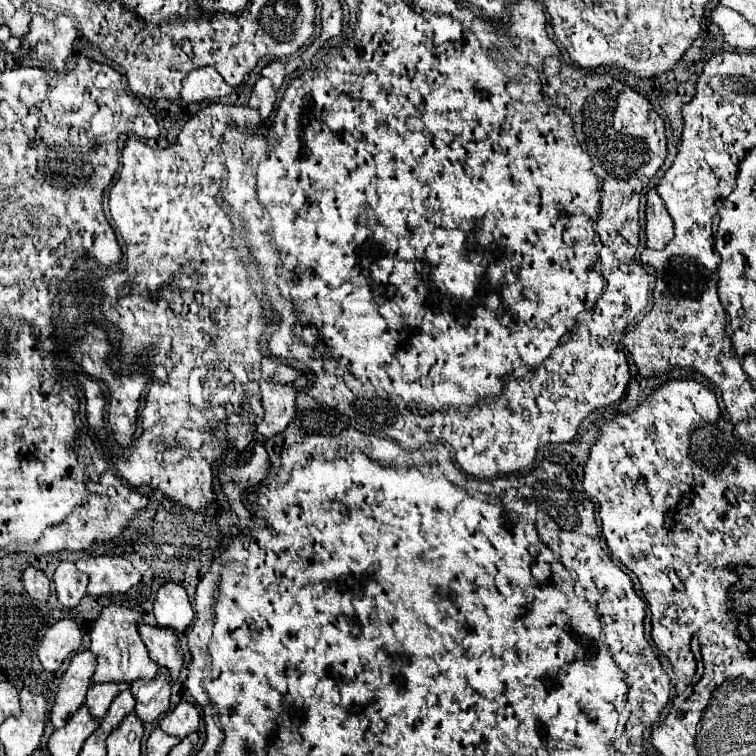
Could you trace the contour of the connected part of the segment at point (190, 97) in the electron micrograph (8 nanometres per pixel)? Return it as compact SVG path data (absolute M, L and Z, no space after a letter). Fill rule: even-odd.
M210 66L190 72L182 82L182 100L184 104L196 104L204 100L214 100L232 94L234 88L224 82L224 78Z

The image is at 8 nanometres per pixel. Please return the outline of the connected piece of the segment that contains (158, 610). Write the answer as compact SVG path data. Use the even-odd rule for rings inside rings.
M176 582L162 584L154 602L154 614L158 626L168 626L178 632L184 632L194 620L194 612L184 586Z

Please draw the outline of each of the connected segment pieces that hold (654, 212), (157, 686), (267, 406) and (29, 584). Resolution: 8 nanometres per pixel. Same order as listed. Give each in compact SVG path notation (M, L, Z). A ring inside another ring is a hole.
M654 188L648 190L646 198L648 198L646 202L646 246L654 250L662 250L674 234L672 218Z
M158 670L152 680L138 680L130 686L136 698L136 716L144 722L154 722L170 708L170 674L168 670Z
M262 382L262 406L264 406L264 420L258 424L258 432L266 438L272 438L288 428L288 424L296 416L296 384L282 384L270 386Z
M26 566L24 572L22 572L22 582L24 582L24 588L28 590L28 594L40 602L46 602L48 600L48 594L50 594L50 582L46 578L46 574L40 570L40 568L34 568L34 566Z

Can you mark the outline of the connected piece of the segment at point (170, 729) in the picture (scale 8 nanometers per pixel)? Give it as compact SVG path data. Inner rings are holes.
M182 700L170 714L166 714L160 720L160 728L166 734L178 736L178 738L184 738L190 732L198 730L198 724L200 724L200 712L192 702L186 702L186 700Z

